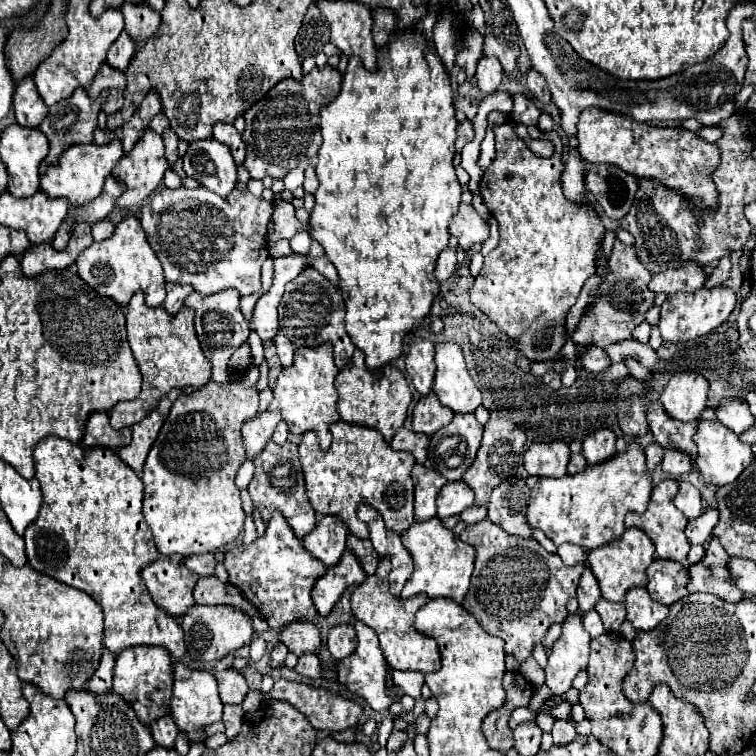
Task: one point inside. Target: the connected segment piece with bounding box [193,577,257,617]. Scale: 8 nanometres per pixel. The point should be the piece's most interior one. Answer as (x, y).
(209, 590)

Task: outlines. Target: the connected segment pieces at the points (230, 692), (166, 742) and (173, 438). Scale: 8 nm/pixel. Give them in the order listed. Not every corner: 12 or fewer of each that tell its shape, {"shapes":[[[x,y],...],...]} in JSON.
{"shapes":[[[237,669],[215,673],[221,701],[239,705],[249,687]],[[157,719],[151,725],[155,745],[173,749],[177,727],[173,719]],[[259,369],[181,393],[141,475],[161,555],[243,531]]]}

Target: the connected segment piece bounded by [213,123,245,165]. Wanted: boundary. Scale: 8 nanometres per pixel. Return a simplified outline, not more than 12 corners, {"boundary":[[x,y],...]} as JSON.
{"boundary":[[217,123],[213,137],[231,149],[237,165],[245,159],[245,143],[233,125]]}

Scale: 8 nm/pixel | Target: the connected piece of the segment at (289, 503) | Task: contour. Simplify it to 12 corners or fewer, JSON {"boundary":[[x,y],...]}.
{"boundary":[[269,441],[249,495],[263,523],[279,511],[299,539],[317,515],[297,445]]}

